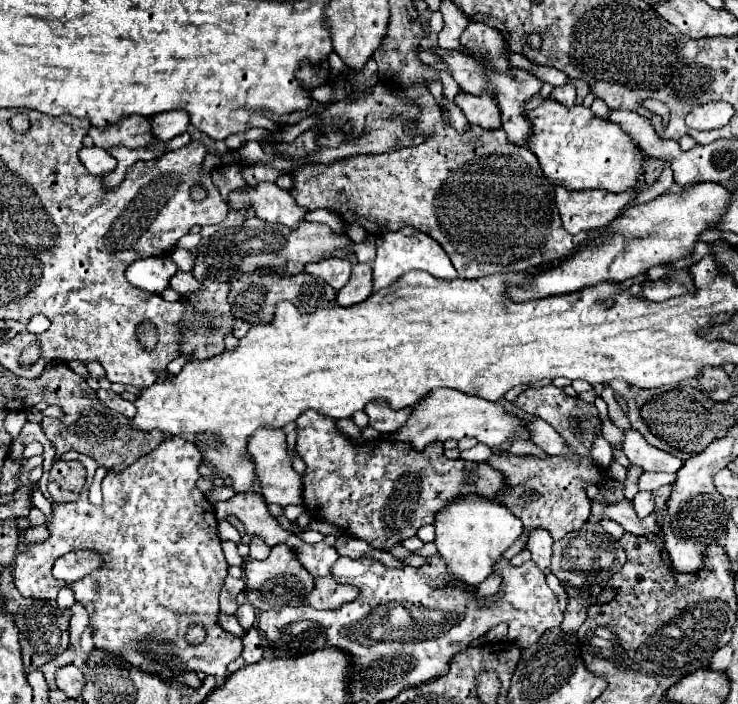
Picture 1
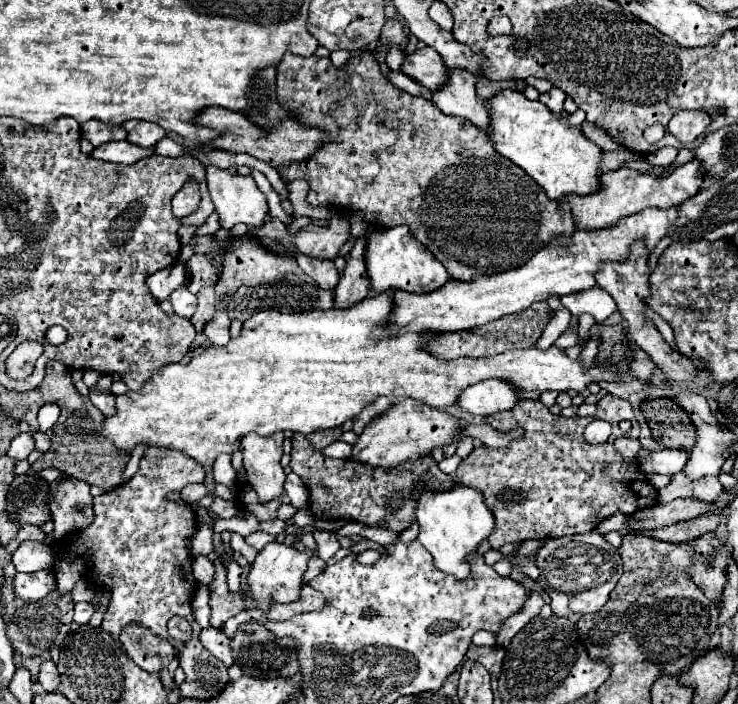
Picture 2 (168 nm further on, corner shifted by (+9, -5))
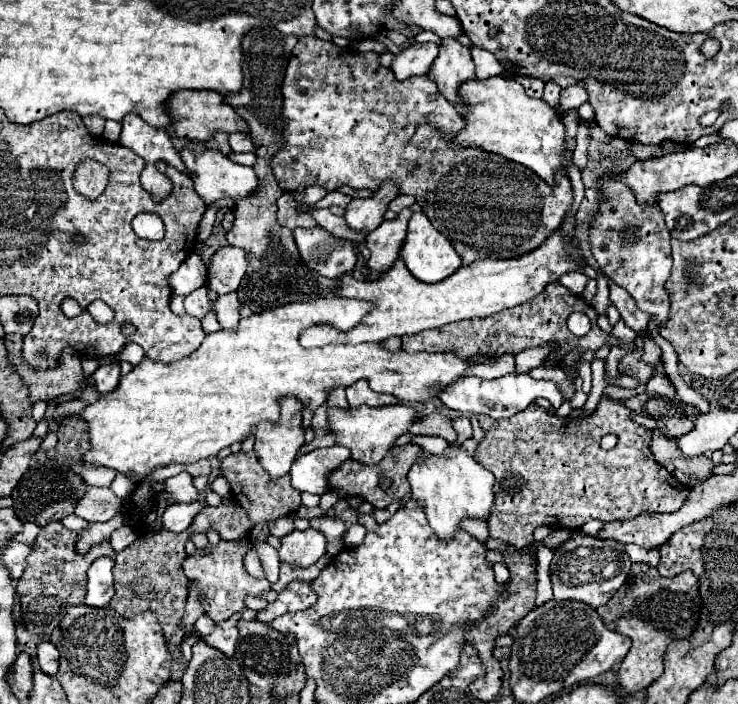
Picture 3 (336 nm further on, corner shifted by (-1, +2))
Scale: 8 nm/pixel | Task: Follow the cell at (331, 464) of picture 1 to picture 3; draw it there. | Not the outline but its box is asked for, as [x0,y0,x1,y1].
[329,443,423,509]

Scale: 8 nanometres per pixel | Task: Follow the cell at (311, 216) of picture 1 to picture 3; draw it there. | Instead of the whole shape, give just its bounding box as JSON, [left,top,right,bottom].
[229,133,255,153]

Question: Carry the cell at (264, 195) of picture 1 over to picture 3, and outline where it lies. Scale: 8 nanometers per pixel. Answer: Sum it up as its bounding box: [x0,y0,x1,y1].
[179,141,259,205]

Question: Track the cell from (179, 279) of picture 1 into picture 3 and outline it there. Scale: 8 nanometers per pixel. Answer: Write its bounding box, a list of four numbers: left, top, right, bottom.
[185,285,211,319]

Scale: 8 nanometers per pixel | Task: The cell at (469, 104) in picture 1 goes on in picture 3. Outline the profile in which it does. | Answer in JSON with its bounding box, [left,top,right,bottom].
[429,39,475,113]

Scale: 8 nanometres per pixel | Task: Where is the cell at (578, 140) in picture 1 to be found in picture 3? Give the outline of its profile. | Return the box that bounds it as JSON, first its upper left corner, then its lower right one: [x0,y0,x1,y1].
[457,77,567,183]

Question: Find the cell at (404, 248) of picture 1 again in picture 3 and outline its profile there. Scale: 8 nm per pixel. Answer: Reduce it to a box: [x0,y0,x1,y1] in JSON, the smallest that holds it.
[399,213,461,283]

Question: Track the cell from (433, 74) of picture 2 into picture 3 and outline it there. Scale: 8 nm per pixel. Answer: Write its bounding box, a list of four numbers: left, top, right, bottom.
[391,43,439,81]

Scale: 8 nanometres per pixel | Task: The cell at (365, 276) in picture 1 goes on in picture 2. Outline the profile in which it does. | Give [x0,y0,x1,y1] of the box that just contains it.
[335,236,369,308]

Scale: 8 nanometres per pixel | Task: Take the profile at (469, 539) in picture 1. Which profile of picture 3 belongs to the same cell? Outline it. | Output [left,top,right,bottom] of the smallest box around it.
[409,447,495,543]

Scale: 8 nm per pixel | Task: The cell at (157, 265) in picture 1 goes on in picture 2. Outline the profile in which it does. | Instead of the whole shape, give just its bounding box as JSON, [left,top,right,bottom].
[147,262,189,302]

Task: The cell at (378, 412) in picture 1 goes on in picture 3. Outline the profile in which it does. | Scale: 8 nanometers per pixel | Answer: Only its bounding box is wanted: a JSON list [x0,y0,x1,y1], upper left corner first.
[347,379,399,409]

